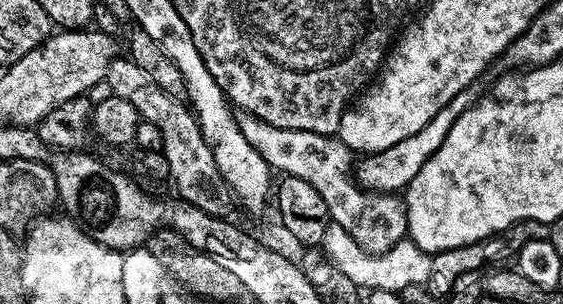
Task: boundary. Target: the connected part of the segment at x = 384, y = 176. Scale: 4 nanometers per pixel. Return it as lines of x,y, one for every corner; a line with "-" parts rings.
477,85
462,89
415,135
400,140
399,144
394,144
391,148
363,157
364,160
359,166
357,163
354,170
358,185
362,189
370,190
373,193
397,193
403,191
411,182
413,176
416,176
416,173
420,172
420,168
431,158
432,153
440,148
440,144
444,142
444,137
451,130
452,124
468,108
474,106
481,97
482,92
478,89

